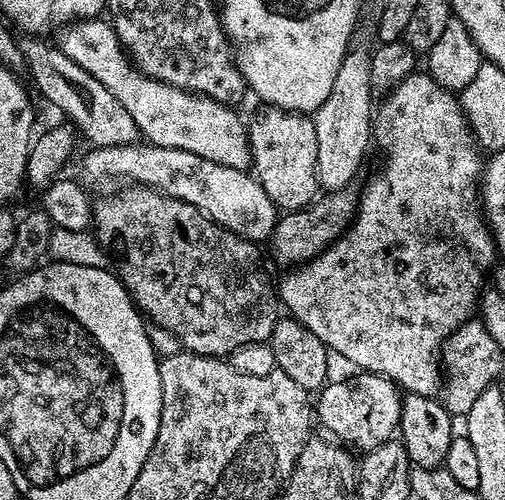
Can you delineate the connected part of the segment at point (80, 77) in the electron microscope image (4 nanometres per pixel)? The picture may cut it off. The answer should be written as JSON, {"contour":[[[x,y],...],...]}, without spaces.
{"contour":[[[31,33],[25,34],[23,38],[19,40],[20,51],[24,54],[24,64],[27,71],[32,73],[32,81],[40,90],[41,97],[50,106],[57,107],[69,119],[65,120],[83,138],[85,135],[89,139],[92,147],[121,147],[135,143],[141,138],[140,130],[134,123],[134,117],[130,117],[130,113],[126,113],[122,101],[118,101],[118,97],[114,97],[114,93],[110,93],[110,89],[106,89],[106,85],[102,85],[102,81],[90,77],[90,73],[86,73],[86,69],[82,69],[82,65],[74,65],[74,61],[70,61],[70,57],[66,57],[66,53],[62,53],[59,46],[52,44],[51,47],[46,41],[47,38],[37,37]]]}

